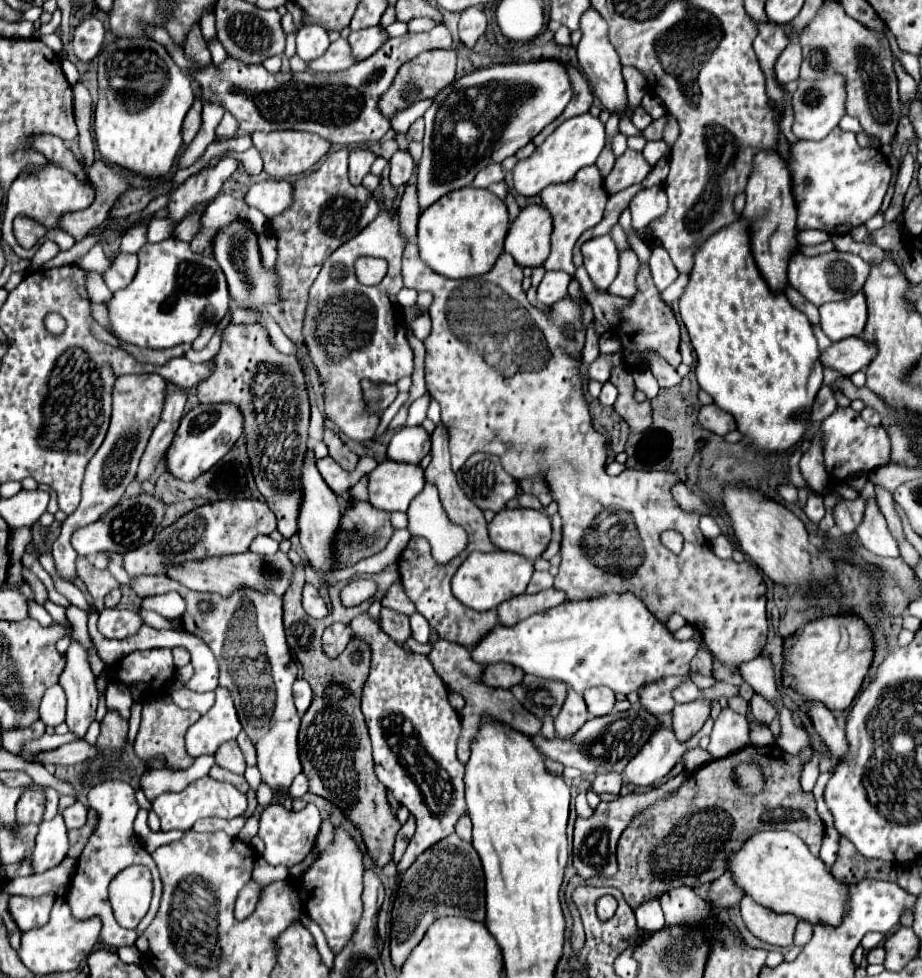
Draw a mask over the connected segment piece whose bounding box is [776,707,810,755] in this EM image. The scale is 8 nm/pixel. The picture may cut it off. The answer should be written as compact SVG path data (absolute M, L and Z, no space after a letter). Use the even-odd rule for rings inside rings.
M782 707L782 711L780 711L780 723L782 723L782 735L776 741L776 745L780 749L784 749L790 755L798 755L798 751L804 745L810 745L810 739L806 735L806 731L802 727L796 727L794 725L794 719L792 719L790 709Z

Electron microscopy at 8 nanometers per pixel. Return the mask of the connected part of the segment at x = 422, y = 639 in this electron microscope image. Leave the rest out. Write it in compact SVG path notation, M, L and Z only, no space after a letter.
M414 613L410 617L410 627L412 627L412 637L418 643L428 643L430 641L430 625L420 613Z

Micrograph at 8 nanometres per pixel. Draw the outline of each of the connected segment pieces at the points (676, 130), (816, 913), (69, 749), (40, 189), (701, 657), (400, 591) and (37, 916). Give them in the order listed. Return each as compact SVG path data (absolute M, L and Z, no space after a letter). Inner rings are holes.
M666 113L666 129L664 129L664 133L662 133L662 141L670 147L674 141L676 141L676 137L680 135L680 127L678 127L678 123L676 123L676 119L672 119L670 117L670 113Z
M764 831L756 833L754 837L748 837L748 841L736 853L728 853L728 871L732 873L736 885L744 891L744 895L752 897L758 905L774 909L776 913L792 913L810 923L840 925L844 907L848 905L846 885L836 881L826 869L826 865L808 851L804 841L800 841L800 837L788 831Z
M72 741L72 743L66 743L62 747L54 749L54 751L38 753L34 757L34 761L40 763L40 765L48 765L48 763L54 763L54 765L80 765L86 759L92 759L96 755L98 755L96 747L86 745L86 741Z
M54 165L38 167L38 169L36 169L36 167L30 167L28 173L30 173L30 177L21 176L16 179L14 183L12 183L10 191L8 191L6 211L4 211L4 219L2 219L2 239L12 247L12 251L14 251L18 257L22 257L22 259L32 259L32 257L34 257L34 253L38 251L38 247L40 247L42 241L38 241L32 249L22 249L22 247L18 245L18 241L14 239L14 233L12 233L12 221L14 221L14 217L16 217L18 213L26 213L26 215L30 215L32 219L40 221L42 225L46 225L46 227L50 229L44 239L56 241L62 251L64 251L64 249L70 249L70 247L76 243L76 239L74 239L72 235L68 235L68 233L56 229L58 217L60 217L64 211L78 211L78 209L90 207L96 195L92 193L92 189L90 189L88 185L80 183L70 171L66 171L66 169L62 169L62 167L54 167Z
M702 645L698 649L698 655L692 659L692 669L698 669L706 677L710 677L710 673L712 673L712 657Z
M400 579L390 585L388 593L386 593L384 599L382 599L382 605L384 605L384 607L390 607L390 609L394 609L394 611L398 611L398 613L404 613L404 615L408 615L408 617L416 611L416 607L412 605L412 601L408 599L408 595L404 593L404 585L400 585Z
M10 897L8 911L18 929L28 931L32 927L42 927L50 919L50 909L54 901L54 897Z

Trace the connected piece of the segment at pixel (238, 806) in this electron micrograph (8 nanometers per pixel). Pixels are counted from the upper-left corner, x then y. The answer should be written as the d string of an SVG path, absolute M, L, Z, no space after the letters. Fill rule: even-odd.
M200 779L190 783L184 791L180 793L166 793L160 795L154 803L152 809L158 813L160 821L162 821L162 831L172 831L172 829L182 829L188 831L192 829L192 825L198 819L204 817L220 817L220 819L234 819L240 817L246 811L246 795L242 795L234 785L224 783L224 781L216 781L216 779Z

